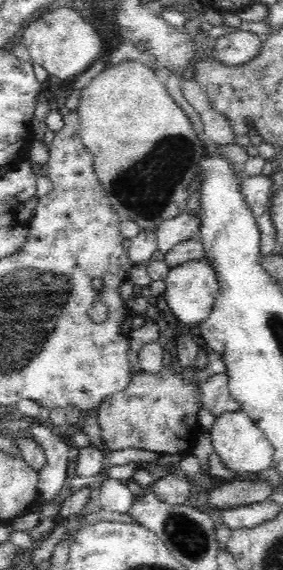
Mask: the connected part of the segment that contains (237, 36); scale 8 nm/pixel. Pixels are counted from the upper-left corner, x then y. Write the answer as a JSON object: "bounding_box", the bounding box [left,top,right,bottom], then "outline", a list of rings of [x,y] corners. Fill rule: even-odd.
{"bounding_box":[211,29,262,66],"outline":[[[233,29],[231,33],[216,39],[211,54],[228,66],[240,66],[244,62],[250,62],[252,58],[258,56],[258,50],[262,46],[262,40],[256,33],[238,29]]]}

